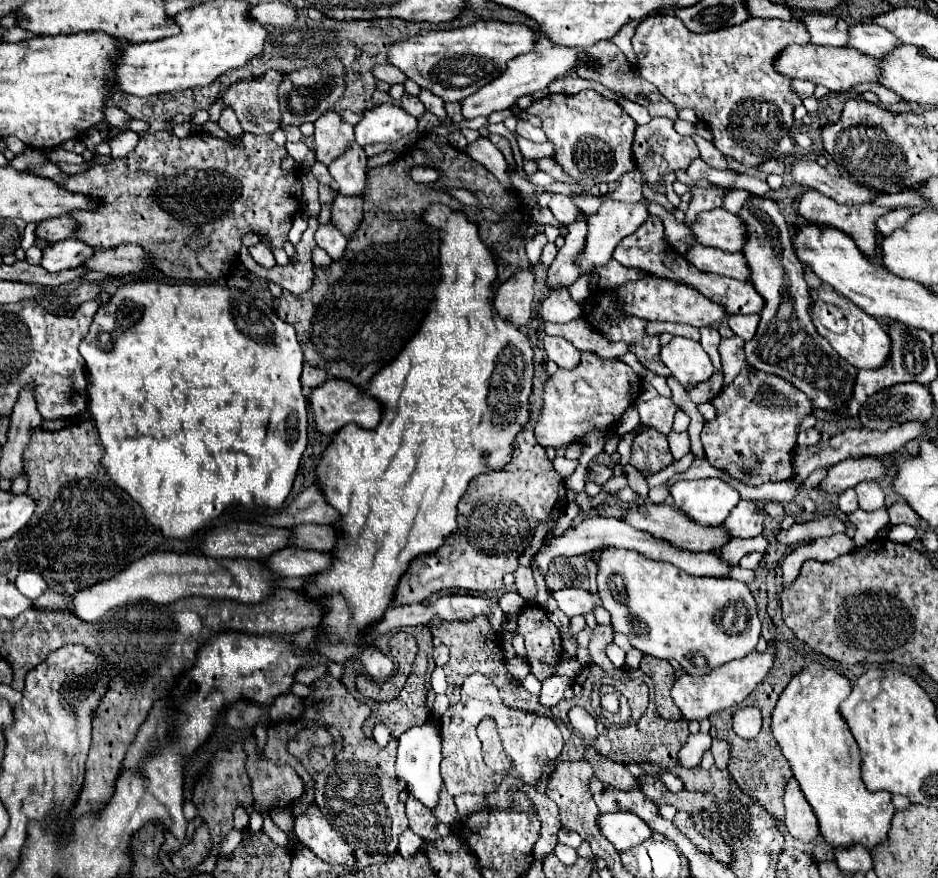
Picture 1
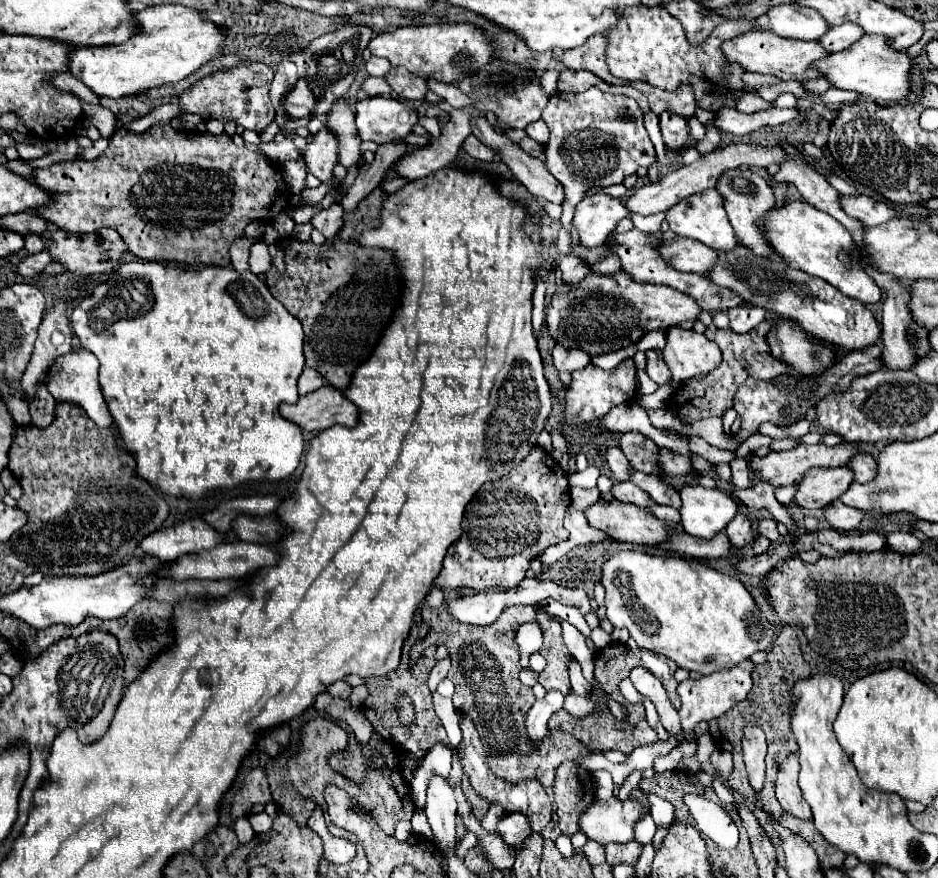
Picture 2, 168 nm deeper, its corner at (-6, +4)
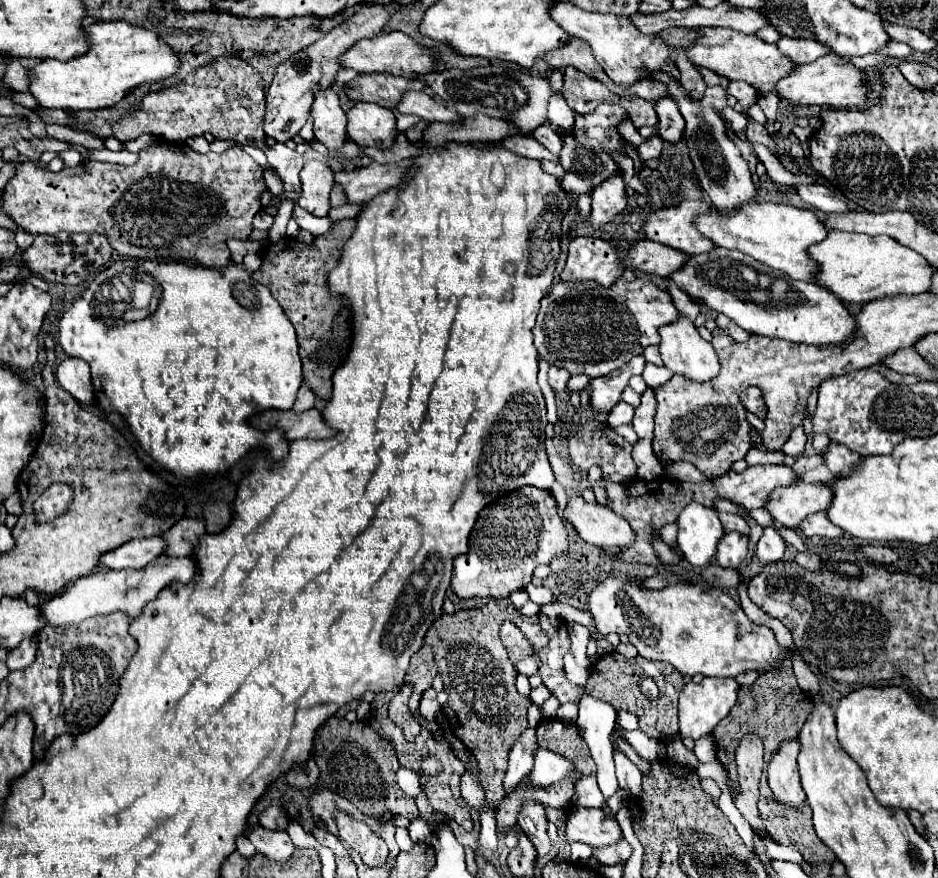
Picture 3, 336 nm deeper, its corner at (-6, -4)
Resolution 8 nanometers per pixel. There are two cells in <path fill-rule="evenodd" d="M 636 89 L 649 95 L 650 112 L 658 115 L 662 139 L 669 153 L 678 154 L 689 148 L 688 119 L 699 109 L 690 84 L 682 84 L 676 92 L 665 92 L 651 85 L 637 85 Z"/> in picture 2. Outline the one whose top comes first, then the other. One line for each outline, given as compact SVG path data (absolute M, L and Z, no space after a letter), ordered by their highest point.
M682 84L680 88L676 88L676 92L665 92L651 85L646 85L646 87L637 85L636 89L641 89L642 93L649 95L650 112L655 115L670 111L689 119L699 109L698 100L695 100L694 91L693 88L690 88L690 84Z
M664 111L658 115L658 119L662 139L669 153L672 154L672 151L676 151L675 154L678 154L691 146L687 118L670 111Z

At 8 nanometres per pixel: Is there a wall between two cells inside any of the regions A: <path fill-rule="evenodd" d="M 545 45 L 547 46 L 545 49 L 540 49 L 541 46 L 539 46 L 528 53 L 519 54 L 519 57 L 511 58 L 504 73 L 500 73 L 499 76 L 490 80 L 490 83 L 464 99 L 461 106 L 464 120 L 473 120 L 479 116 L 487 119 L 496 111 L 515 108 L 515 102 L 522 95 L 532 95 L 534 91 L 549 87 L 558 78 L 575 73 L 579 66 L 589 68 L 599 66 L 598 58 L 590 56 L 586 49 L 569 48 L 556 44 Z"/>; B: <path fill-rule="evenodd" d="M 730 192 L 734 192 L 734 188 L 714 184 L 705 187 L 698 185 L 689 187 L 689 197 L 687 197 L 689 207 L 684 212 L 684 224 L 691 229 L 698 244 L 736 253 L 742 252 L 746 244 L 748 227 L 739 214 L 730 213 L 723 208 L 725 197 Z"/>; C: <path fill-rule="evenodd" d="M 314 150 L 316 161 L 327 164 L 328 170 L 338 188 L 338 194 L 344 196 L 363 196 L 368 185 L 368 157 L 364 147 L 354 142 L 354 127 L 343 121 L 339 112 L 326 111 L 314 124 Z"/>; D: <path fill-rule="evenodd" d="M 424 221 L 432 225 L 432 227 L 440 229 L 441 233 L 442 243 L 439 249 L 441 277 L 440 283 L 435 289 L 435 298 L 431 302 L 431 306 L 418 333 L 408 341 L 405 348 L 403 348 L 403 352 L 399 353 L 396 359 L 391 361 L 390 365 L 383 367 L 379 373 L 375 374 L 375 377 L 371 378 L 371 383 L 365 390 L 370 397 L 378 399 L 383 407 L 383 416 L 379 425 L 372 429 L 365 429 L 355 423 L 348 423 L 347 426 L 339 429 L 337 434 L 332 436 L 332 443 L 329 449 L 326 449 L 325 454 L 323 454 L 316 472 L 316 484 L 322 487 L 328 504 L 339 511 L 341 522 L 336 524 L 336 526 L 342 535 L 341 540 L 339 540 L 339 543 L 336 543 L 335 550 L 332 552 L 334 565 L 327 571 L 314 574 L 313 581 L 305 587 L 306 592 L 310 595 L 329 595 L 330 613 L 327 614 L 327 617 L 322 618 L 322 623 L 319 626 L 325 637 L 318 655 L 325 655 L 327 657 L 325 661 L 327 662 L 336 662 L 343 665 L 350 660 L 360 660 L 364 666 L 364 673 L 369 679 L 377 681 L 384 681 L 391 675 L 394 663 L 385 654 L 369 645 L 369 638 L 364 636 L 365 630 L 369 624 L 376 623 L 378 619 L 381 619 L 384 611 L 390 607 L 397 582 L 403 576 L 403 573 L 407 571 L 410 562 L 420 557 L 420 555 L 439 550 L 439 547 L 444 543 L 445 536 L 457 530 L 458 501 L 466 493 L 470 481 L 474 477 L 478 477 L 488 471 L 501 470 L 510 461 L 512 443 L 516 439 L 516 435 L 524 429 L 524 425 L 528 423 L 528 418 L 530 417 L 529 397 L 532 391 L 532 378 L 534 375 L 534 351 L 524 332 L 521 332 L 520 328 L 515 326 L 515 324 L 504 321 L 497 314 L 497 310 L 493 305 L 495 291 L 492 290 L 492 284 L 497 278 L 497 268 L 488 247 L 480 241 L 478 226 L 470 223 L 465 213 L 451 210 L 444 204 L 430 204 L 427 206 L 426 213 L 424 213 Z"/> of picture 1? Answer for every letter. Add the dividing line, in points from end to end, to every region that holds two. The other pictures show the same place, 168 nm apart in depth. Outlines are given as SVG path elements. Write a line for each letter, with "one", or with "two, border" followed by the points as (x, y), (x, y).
A: one
B: two, border (722, 208), (717, 207), (701, 212), (690, 225), (690, 228)
C: two, border (354, 142), (346, 151), (327, 164)
D: one

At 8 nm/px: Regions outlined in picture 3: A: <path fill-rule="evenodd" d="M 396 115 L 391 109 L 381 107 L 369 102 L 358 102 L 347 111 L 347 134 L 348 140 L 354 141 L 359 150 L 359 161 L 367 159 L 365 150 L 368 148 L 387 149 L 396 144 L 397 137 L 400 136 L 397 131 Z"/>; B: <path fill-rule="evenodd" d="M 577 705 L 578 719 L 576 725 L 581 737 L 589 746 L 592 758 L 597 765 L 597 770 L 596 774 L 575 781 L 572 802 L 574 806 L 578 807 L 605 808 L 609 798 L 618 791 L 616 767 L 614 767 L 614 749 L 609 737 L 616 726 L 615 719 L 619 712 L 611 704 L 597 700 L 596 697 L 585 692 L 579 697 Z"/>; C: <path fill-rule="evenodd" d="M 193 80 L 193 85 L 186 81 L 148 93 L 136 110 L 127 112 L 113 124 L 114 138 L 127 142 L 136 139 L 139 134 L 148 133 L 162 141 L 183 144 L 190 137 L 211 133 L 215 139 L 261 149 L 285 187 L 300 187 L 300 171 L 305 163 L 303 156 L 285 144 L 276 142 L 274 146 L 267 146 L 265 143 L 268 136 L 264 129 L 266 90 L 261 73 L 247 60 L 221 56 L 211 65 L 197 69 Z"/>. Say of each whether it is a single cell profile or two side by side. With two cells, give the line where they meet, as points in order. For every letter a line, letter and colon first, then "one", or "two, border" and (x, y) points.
A: one
B: two, border (596, 774), (598, 789), (606, 801)
C: one

